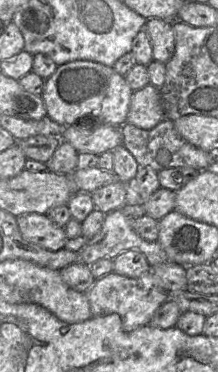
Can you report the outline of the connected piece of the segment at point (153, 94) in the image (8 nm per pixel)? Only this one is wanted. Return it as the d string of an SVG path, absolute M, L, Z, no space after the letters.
M148 84L132 93L126 123L140 129L149 130L164 119L165 116L158 88Z

